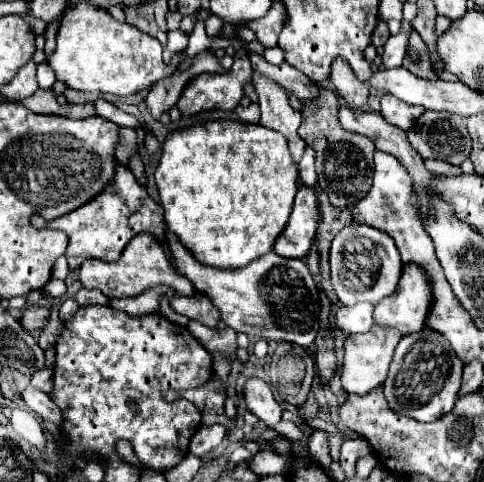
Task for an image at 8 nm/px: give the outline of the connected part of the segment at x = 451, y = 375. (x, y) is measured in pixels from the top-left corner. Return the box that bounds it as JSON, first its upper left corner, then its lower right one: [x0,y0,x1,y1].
[385,329,463,421]

